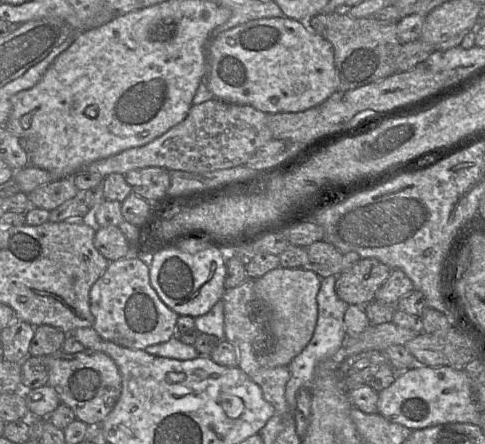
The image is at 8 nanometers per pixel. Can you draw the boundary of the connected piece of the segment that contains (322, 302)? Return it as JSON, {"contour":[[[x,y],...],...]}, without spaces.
{"contour":[[[329,276],[321,279],[321,285],[317,294],[318,318],[314,334],[304,350],[298,354],[289,364],[290,378],[286,385],[285,399],[287,413],[294,416],[297,405],[297,395],[302,389],[308,389],[312,384],[317,365],[326,359],[337,359],[338,368],[343,359],[341,346],[346,337],[344,314],[348,305],[340,300],[336,294],[335,283],[337,276]]]}

